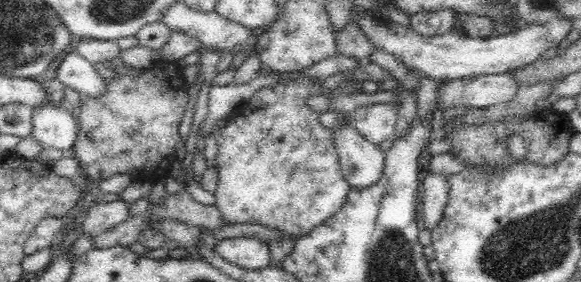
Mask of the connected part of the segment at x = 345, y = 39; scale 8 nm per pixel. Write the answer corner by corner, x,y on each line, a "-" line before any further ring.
351,20
345,24
345,27
334,31
334,38
339,55
364,61
367,60
369,53
374,50
371,42
367,40
367,36
361,33
359,26

